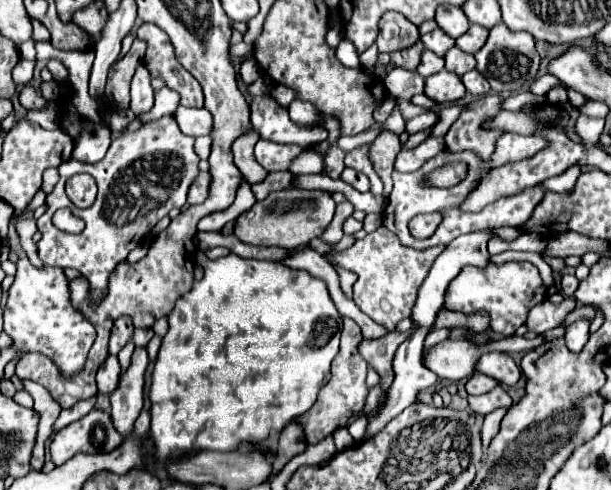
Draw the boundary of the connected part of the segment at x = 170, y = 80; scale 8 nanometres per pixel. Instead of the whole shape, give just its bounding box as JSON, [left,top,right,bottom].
[136,23,202,107]

